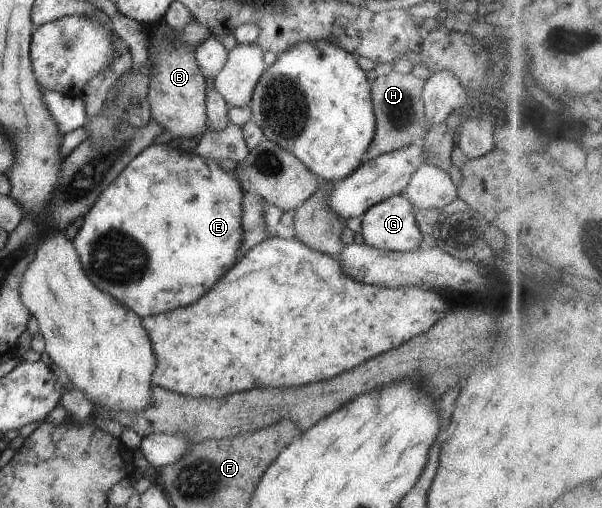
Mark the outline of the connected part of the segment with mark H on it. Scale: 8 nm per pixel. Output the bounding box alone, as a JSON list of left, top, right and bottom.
[367,71,431,158]

